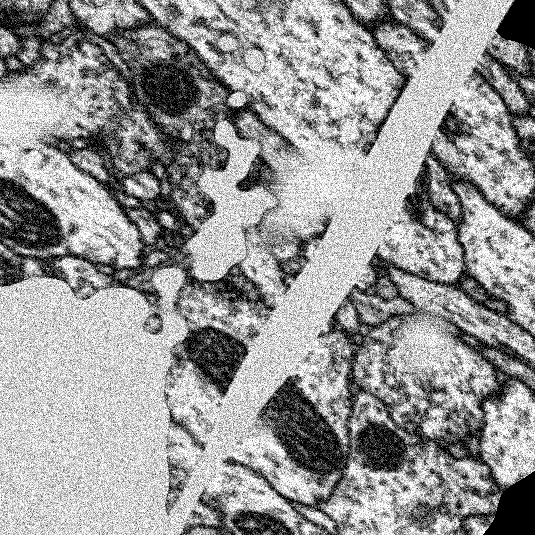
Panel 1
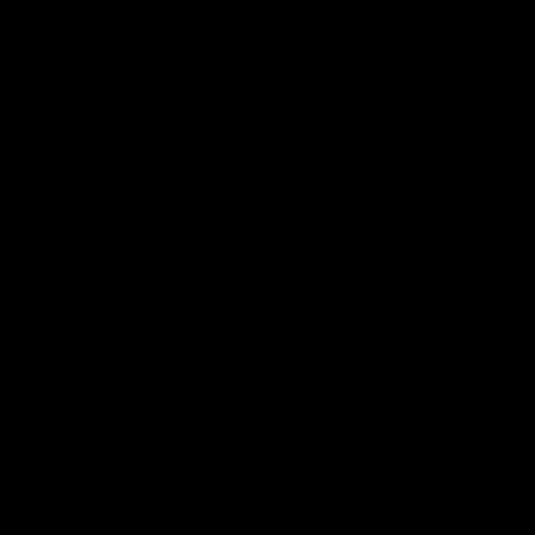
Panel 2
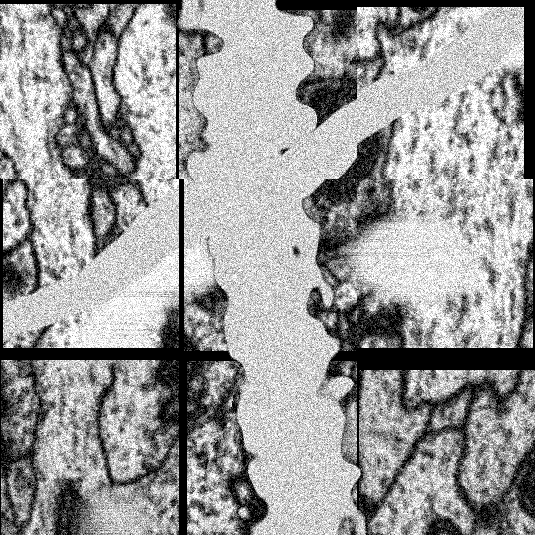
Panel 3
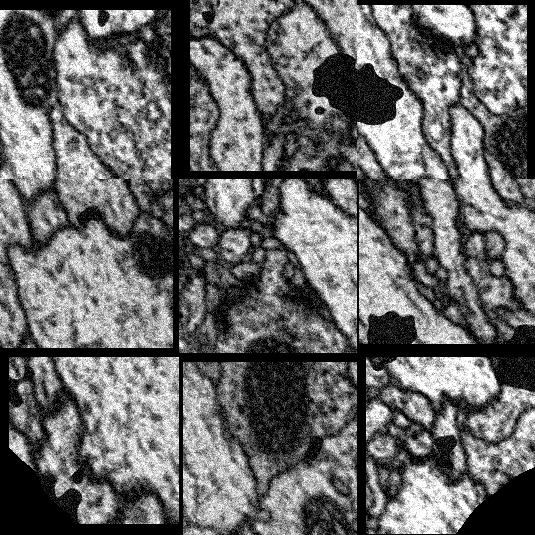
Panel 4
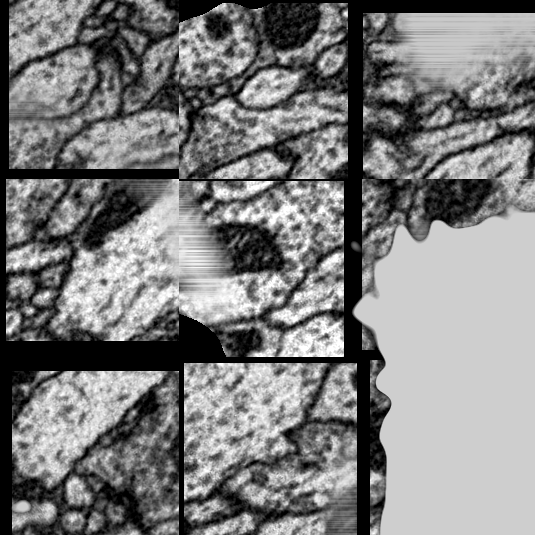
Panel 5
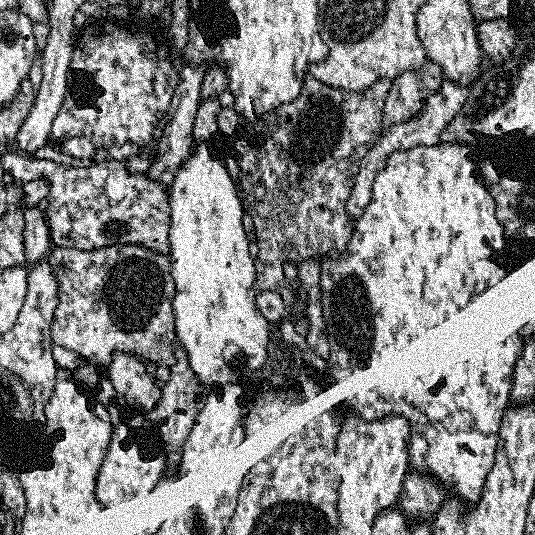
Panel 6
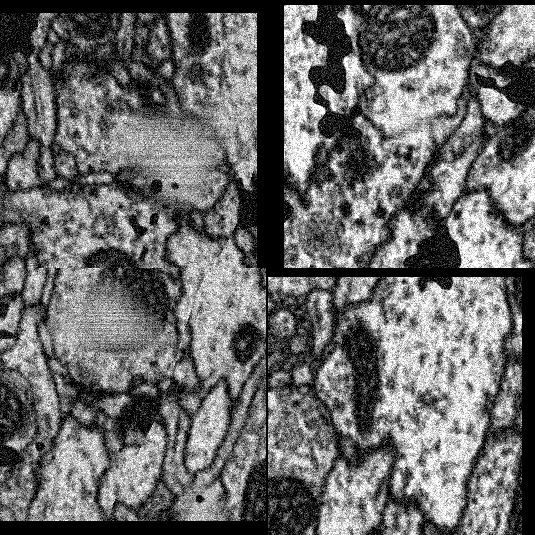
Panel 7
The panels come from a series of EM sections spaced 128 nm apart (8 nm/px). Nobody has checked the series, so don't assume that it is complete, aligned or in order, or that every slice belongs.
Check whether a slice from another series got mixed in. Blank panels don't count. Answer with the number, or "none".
none

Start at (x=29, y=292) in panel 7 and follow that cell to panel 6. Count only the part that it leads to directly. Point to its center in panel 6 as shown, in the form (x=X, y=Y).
(x=36, y=232)

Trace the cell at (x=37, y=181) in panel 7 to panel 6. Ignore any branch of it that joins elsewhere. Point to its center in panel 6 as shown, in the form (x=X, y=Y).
(x=35, y=134)

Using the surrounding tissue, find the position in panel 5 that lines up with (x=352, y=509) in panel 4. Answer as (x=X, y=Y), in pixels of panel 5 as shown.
(x=145, y=328)

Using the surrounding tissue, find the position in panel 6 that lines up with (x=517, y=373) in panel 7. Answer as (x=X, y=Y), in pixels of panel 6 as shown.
(x=534, y=385)

